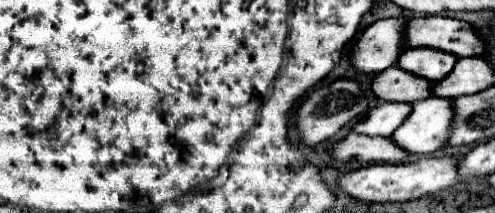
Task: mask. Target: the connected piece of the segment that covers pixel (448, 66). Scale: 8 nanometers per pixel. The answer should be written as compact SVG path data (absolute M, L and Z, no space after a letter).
M410 47L398 59L398 67L418 77L440 81L454 69L456 61L458 57L446 51L438 51L432 47L414 47L414 49Z

